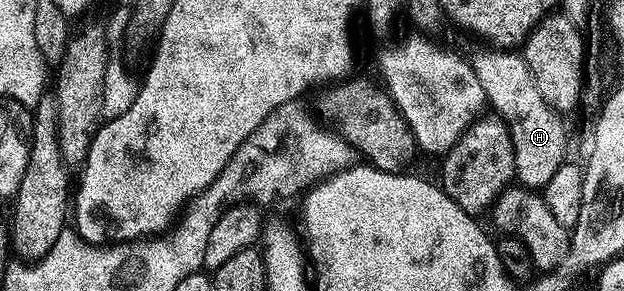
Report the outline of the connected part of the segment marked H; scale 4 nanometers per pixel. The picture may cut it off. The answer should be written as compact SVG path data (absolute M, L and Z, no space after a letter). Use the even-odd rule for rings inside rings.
M513 51L489 52L493 53L481 53L472 58L471 64L485 92L486 102L491 109L493 105L492 112L509 126L516 180L530 191L544 190L551 175L567 161L565 148L569 145L569 137L561 122L564 121L562 114L543 103L543 95L539 95L539 87L535 87L535 79L531 79L524 56Z

